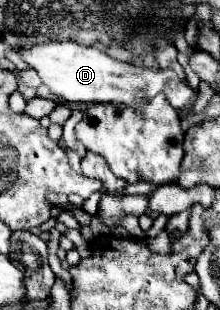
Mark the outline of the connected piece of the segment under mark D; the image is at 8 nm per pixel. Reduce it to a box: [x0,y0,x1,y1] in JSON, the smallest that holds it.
[16,41,196,109]

